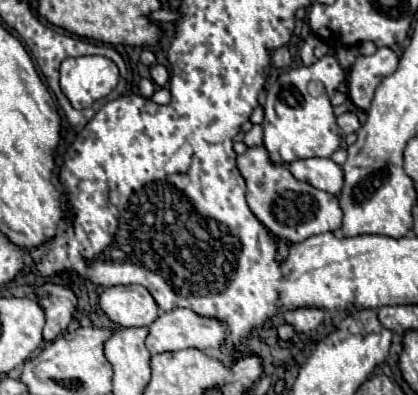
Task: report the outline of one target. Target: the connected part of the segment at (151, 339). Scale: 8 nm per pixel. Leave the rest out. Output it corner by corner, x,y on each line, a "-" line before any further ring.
175,308
173,312
161,312
157,320
149,326
149,334
145,338
145,346
151,354
161,354
161,352
175,352
175,350
185,350
185,348
219,348
225,340
227,328
219,324
219,320
207,320
189,308

